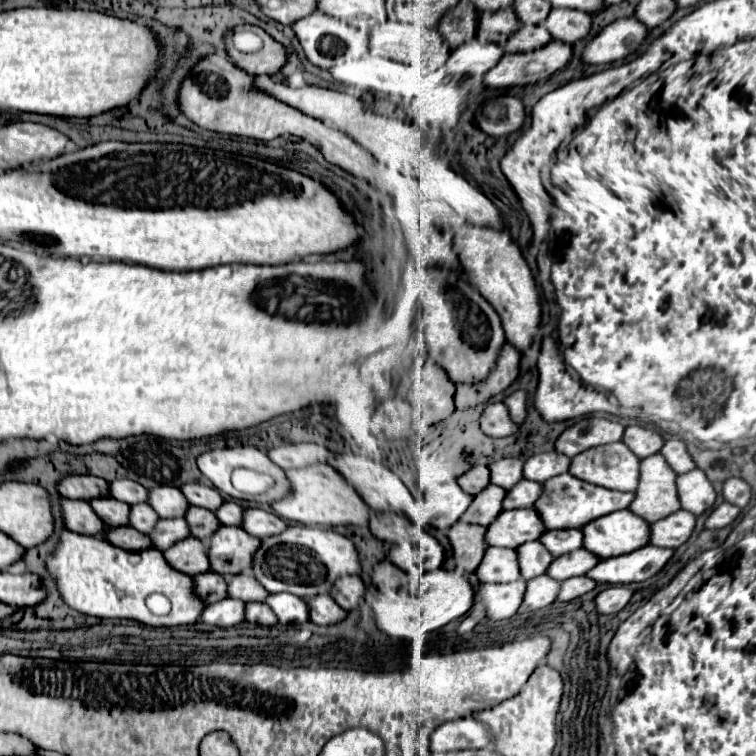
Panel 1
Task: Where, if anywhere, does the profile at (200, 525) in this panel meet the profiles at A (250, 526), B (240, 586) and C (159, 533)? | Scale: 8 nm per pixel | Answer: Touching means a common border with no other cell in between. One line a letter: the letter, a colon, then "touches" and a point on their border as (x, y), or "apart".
A: apart
B: apart
C: touches (187, 525)

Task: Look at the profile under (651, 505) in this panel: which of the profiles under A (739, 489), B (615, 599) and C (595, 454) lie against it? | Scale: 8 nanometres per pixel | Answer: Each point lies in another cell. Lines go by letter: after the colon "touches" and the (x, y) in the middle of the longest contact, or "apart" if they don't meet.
A: apart
B: apart
C: touches (638, 475)

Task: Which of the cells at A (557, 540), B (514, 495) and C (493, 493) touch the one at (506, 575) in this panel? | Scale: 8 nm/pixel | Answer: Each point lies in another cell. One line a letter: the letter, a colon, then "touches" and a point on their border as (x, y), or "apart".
A: apart
B: apart
C: apart

